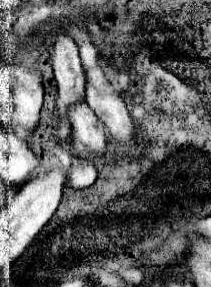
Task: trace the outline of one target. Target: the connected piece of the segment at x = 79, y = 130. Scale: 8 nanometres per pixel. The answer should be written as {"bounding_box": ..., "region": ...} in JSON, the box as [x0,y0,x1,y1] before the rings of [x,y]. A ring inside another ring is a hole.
{"bounding_box":[67,101,109,157],"region":[[[85,101],[73,103],[69,105],[67,111],[67,121],[71,123],[71,131],[73,131],[73,139],[81,141],[85,145],[85,149],[89,153],[93,153],[95,157],[105,157],[109,151],[109,135],[105,131],[105,125],[101,123],[101,119],[93,113],[93,109],[89,109],[89,105]]]}

